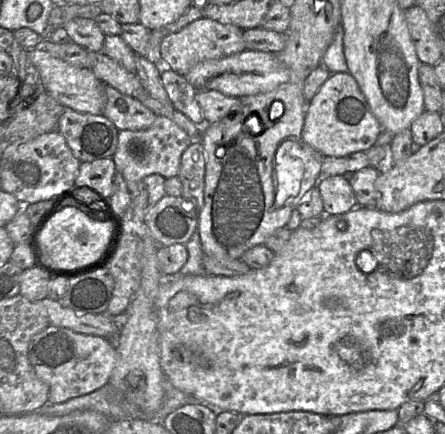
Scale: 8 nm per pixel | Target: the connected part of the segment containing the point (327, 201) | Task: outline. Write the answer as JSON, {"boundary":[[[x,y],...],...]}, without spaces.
{"boundary":[[[342,175],[322,177],[316,188],[322,198],[325,215],[343,214],[357,206],[349,181]]]}

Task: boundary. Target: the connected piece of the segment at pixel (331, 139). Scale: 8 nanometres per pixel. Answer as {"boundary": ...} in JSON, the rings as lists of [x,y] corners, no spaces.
{"boundary":[[[348,72],[331,73],[317,93],[307,103],[301,141],[318,151],[322,157],[342,157],[371,148],[381,131],[378,120],[371,112],[357,82]]]}

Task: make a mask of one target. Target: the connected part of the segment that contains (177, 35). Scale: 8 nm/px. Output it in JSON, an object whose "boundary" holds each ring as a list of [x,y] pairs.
{"boundary":[[[201,17],[163,39],[160,45],[160,65],[180,75],[185,75],[199,62],[230,56],[246,50],[243,33],[244,30],[235,25]]]}

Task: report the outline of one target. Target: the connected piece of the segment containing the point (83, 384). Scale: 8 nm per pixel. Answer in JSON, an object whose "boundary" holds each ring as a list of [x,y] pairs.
{"boundary":[[[49,325],[29,343],[29,361],[37,377],[49,387],[49,403],[60,404],[106,386],[118,363],[118,353],[108,339]]]}

